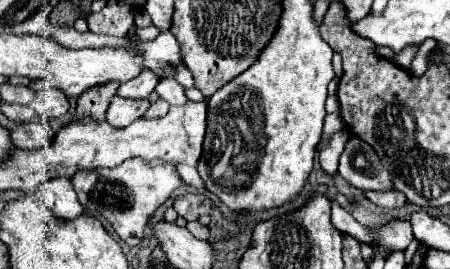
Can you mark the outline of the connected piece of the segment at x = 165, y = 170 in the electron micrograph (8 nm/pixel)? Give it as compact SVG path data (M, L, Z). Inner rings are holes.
M128 159L114 169L96 169L96 171L76 171L72 177L74 191L78 195L80 205L90 213L100 213L110 221L116 235L126 245L138 245L144 237L144 227L154 211L180 187L182 179L176 171L178 163L162 161L162 159Z

